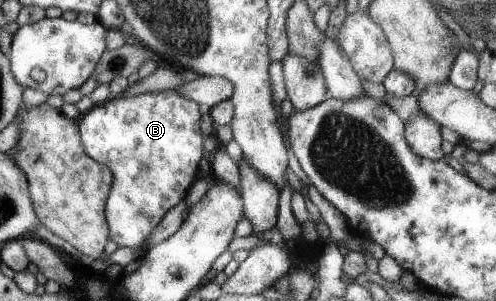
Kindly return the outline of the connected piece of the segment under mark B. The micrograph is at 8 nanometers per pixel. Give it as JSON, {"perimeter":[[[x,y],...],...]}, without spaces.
{"perimeter":[[[175,90],[115,97],[94,106],[77,122],[87,156],[106,165],[114,174],[114,185],[106,201],[110,245],[143,249],[145,240],[171,208],[182,203],[197,178],[203,158],[201,114],[193,100]]]}

